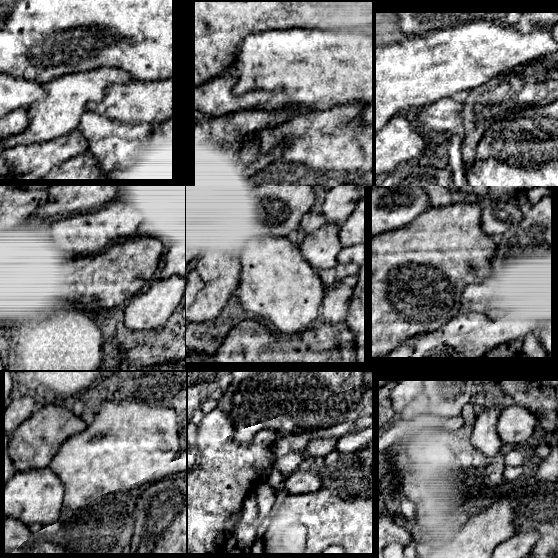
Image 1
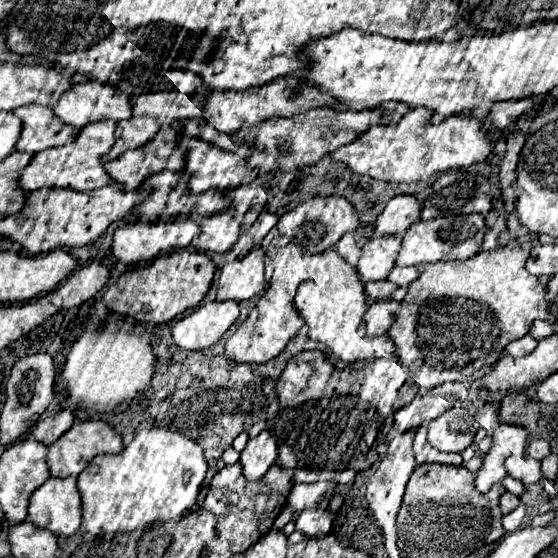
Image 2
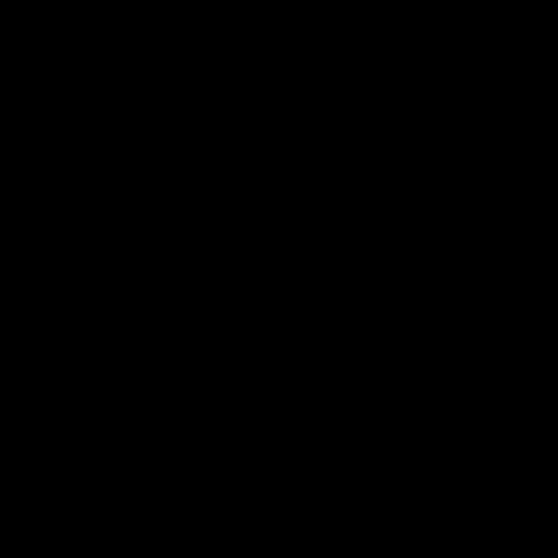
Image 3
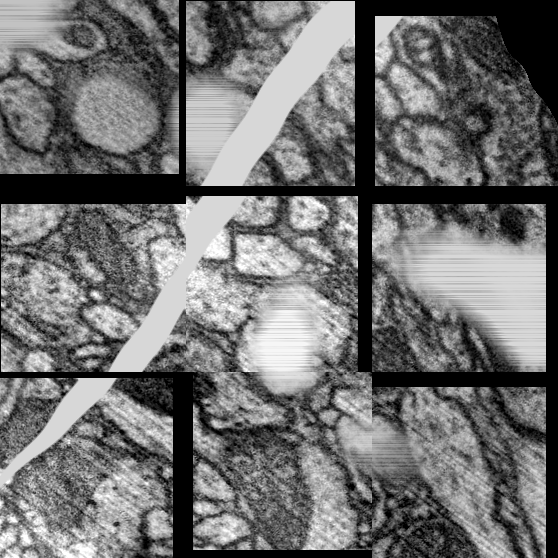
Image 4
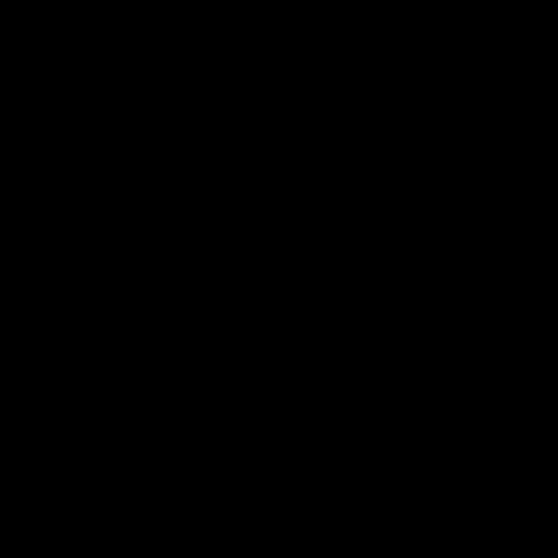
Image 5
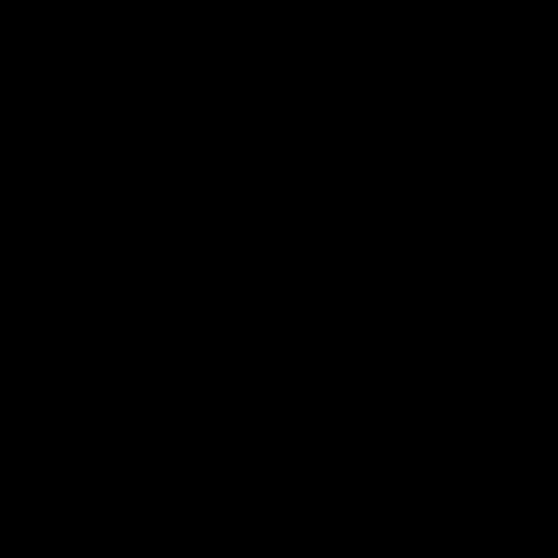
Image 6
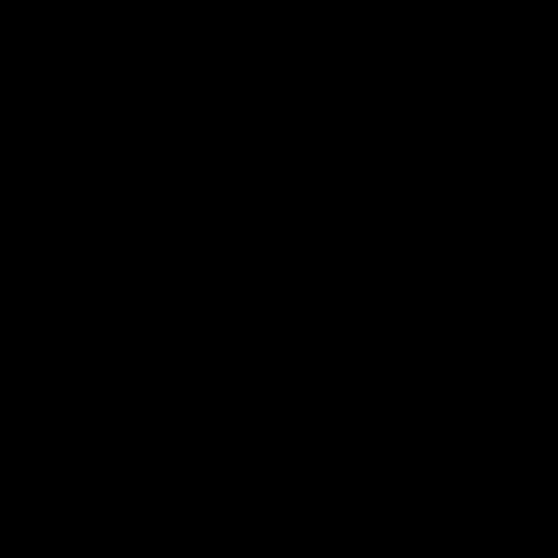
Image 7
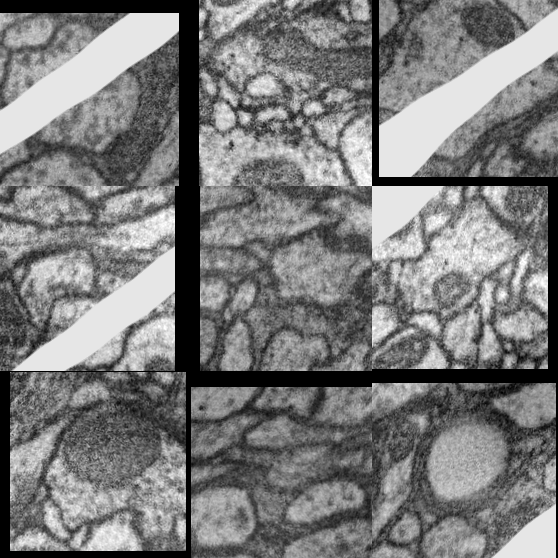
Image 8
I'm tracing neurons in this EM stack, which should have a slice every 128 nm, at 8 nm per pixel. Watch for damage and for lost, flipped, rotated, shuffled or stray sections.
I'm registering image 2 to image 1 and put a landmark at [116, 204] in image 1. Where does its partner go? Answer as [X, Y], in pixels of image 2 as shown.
[172, 223]

